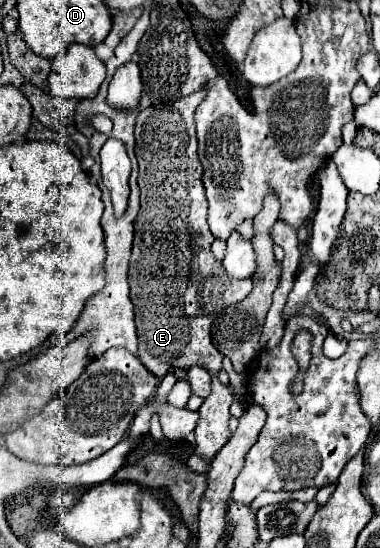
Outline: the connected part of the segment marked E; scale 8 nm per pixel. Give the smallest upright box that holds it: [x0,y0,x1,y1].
[130,90,252,460]

